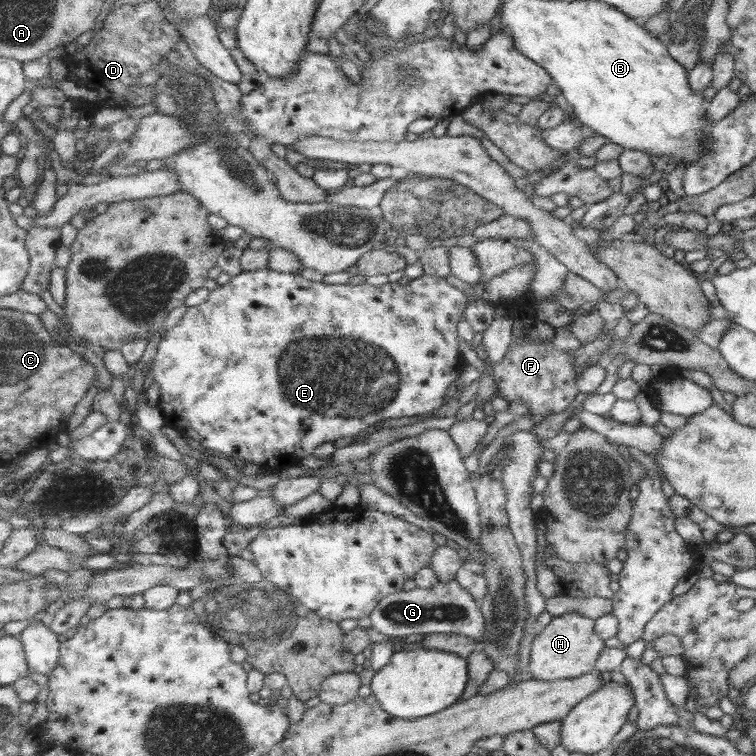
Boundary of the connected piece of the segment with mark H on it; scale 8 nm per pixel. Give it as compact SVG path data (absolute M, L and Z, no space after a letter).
M565 613L552 617L550 623L540 629L535 636L527 670L534 679L547 682L579 678L595 672L604 649L606 649L605 640L597 633L594 618L583 616L581 613Z

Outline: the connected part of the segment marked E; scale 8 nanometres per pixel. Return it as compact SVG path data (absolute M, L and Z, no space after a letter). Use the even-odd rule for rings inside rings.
M271 268L243 270L231 277L229 283L213 289L209 300L200 306L189 307L180 322L166 330L153 359L152 375L160 386L157 406L162 410L167 425L187 434L205 448L222 452L227 458L239 457L245 463L265 467L267 470L285 470L297 466L301 459L311 456L321 444L333 443L347 436L357 436L359 432L375 426L375 422L383 422L385 418L429 415L437 410L445 402L449 386L453 384L453 380L457 380L465 365L459 351L457 322L465 320L467 306L464 292L451 286L445 278L427 273L404 285L396 281L378 287L366 282L357 285L348 282L325 284L307 280L299 272L286 273Z

